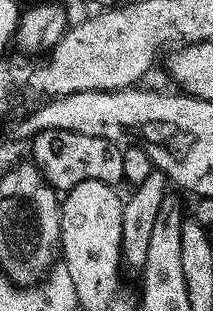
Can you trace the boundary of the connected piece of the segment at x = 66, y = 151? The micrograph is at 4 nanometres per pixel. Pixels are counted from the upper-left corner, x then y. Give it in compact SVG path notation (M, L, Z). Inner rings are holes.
M52 129L37 134L30 141L30 146L31 160L39 167L48 184L57 191L67 191L78 183L87 181L101 181L113 187L124 181L121 146L105 138L78 134L76 131Z

